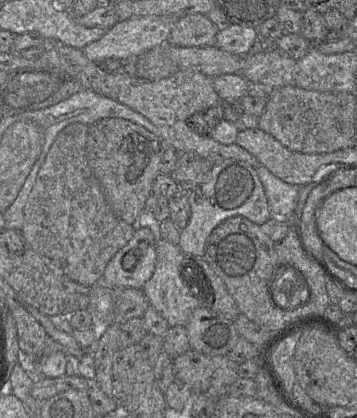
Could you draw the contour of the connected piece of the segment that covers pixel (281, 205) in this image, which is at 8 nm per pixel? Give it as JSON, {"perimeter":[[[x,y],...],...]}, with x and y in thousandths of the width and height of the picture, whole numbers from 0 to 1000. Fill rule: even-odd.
{"perimeter":[[[737,395],[714,407],[739,447],[762,517],[821,524],[840,447],[796,435]]]}

